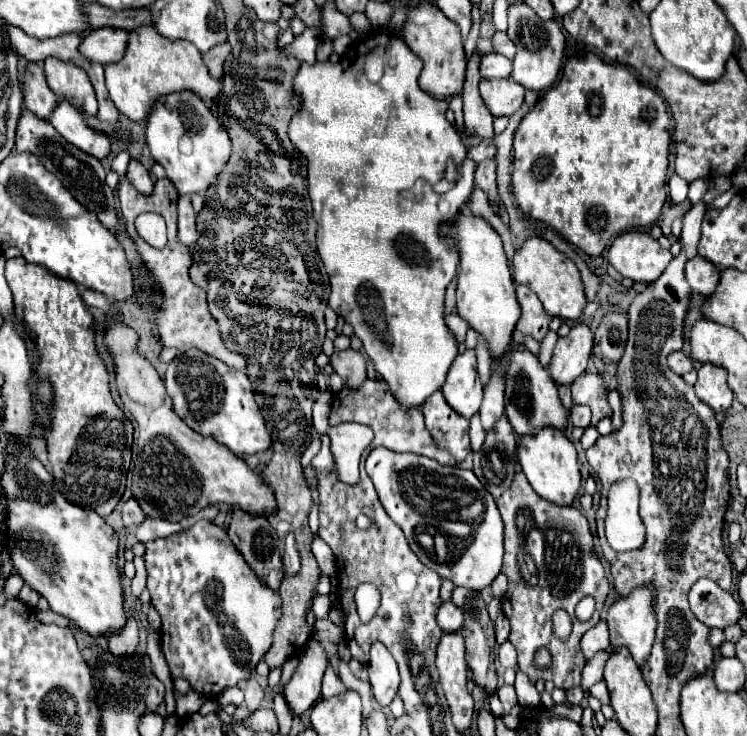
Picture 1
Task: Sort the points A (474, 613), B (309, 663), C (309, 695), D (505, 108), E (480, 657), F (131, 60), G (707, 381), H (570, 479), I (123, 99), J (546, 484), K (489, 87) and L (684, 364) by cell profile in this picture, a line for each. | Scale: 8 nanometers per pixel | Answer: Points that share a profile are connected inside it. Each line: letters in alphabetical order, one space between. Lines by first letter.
A E
B C
D K
F I
G
H J
L

